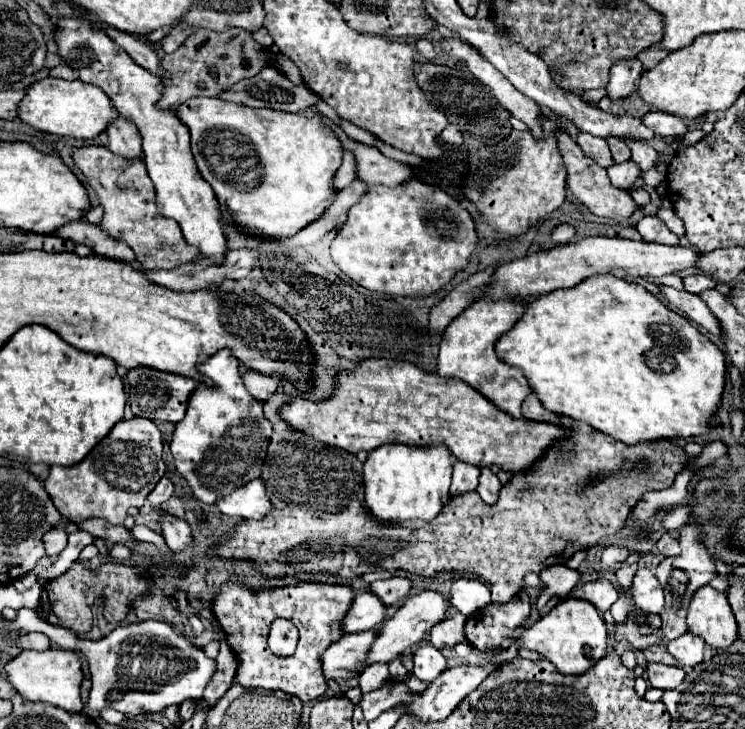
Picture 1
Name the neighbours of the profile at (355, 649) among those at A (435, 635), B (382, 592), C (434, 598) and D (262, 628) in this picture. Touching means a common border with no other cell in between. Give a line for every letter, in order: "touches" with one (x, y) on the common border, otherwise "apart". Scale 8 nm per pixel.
A: apart
B: apart
C: touches (368, 648)
D: touches (322, 653)

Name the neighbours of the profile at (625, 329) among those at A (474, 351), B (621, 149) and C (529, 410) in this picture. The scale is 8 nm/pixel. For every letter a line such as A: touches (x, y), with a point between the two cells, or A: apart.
A: touches (507, 362)
B: apart
C: touches (544, 405)

